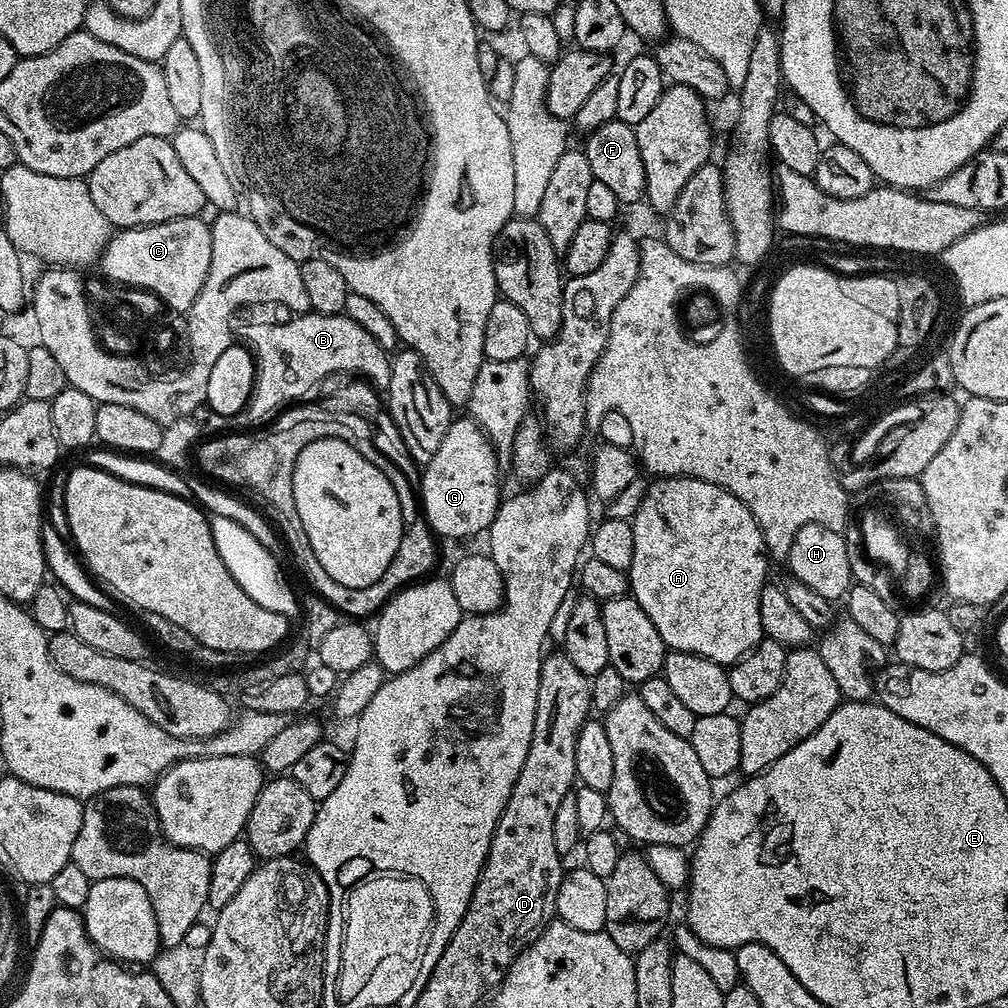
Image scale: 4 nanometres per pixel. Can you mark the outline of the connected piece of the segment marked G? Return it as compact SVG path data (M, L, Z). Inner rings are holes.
M471 418L453 419L448 425L446 434L442 438L442 446L430 458L428 464L423 465L422 475L418 481L418 500L422 505L422 516L429 528L437 537L449 536L452 540L460 540L463 536L476 536L487 533L494 522L496 511L500 508L502 493L500 493L500 472L496 451L488 436L479 424Z

